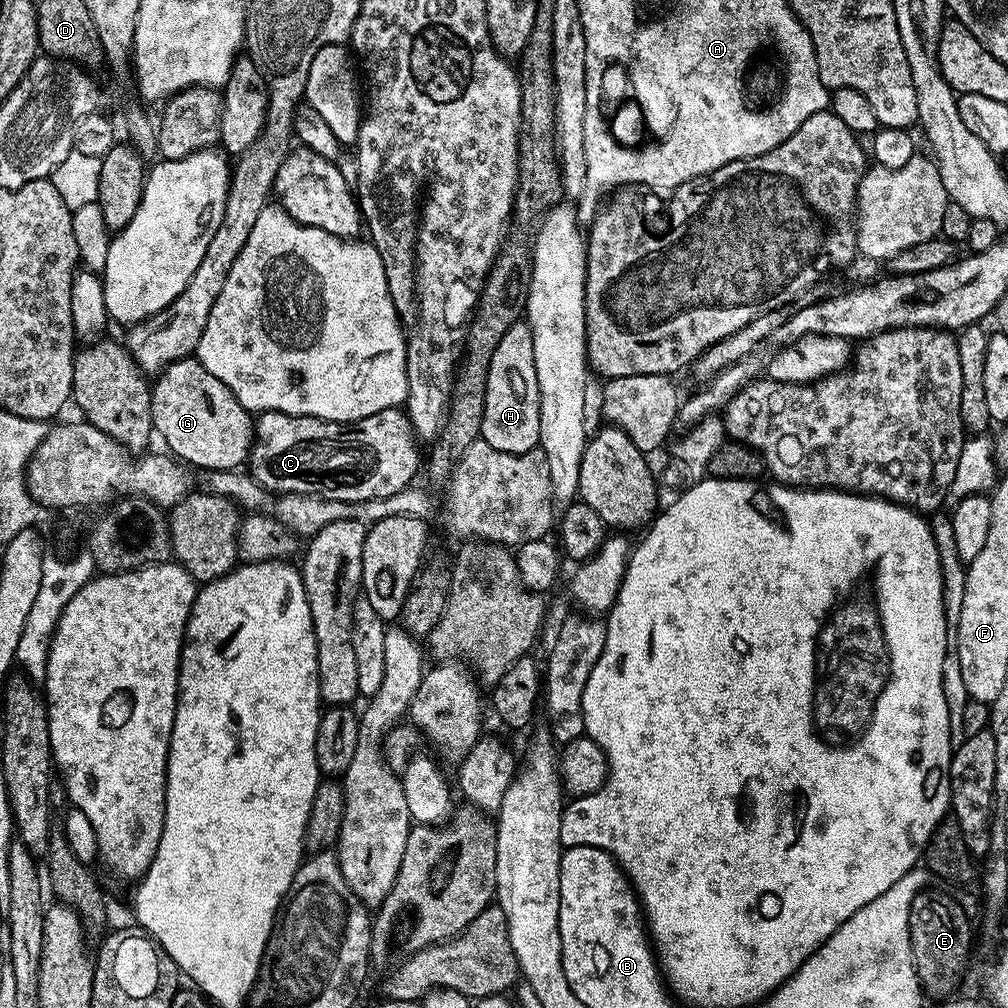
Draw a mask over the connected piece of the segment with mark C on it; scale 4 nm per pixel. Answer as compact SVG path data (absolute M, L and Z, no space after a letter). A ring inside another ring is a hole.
M387 408L370 418L354 422L334 422L313 416L291 416L285 412L261 412L254 420L252 451L246 468L268 494L320 496L344 503L386 498L409 487L422 468L422 454L416 449L417 437L412 424L400 408Z

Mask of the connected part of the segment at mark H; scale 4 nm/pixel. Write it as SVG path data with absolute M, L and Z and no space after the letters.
M518 322L502 334L486 378L485 410L479 439L506 454L526 454L539 445L539 390L534 366L534 338L527 323Z

